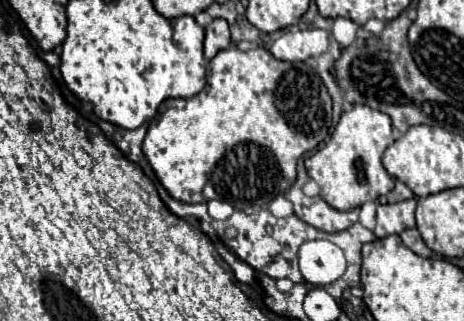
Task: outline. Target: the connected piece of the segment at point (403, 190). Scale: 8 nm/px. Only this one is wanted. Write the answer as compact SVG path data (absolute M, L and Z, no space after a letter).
M396 180L396 186L388 192L388 194L384 194L382 198L380 198L380 202L384 204L394 204L394 202L400 202L400 200L406 200L406 198L412 198L414 194L412 194L412 190L406 186L406 184L402 184L402 182L398 182Z

